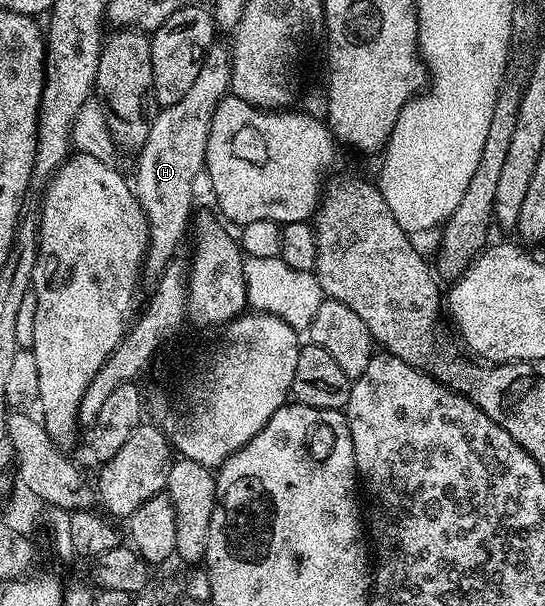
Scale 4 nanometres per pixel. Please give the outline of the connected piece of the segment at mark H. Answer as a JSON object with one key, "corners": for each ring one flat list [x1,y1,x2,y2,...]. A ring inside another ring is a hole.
{"corners":[[215,44,207,52,203,60,203,68,199,68,199,76,193,83,192,88,179,100,179,104,158,109,155,116,155,124,151,124,151,132,147,136,147,144,136,151,137,158,137,182,135,178,135,193,137,203,145,209,147,224,149,225,149,251,145,254,144,269,160,272,167,268,167,264,178,257,177,245,186,241,187,231,194,217,193,210,193,185,197,177,202,177,205,169,205,153,207,152,207,136,211,132,211,116,215,112,217,103,225,99,225,95,231,90,231,64,233,56,228,45]]}

